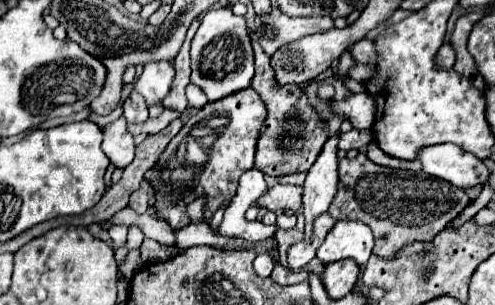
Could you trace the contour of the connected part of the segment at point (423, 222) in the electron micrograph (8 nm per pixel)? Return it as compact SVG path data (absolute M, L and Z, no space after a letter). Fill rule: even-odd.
M358 153L354 159L344 157L338 161L338 191L330 205L330 215L336 221L352 219L366 223L374 233L372 253L382 259L394 259L402 247L414 241L432 241L470 203L470 195L448 181L404 179Z

